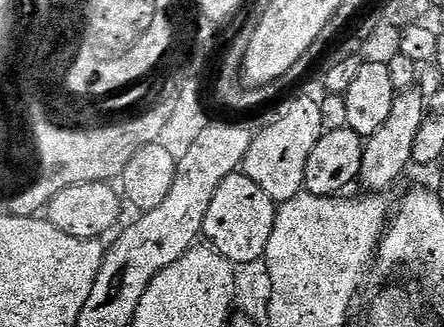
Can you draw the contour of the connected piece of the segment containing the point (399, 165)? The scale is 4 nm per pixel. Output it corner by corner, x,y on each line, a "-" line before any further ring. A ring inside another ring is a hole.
404,90
394,95
392,112
388,112
388,120
376,128
374,134
365,139
362,147
362,163
358,173
358,182
363,191
386,192
390,185
412,166
412,148
416,144
416,132
420,132
420,124
428,117
428,102
422,97
421,90

